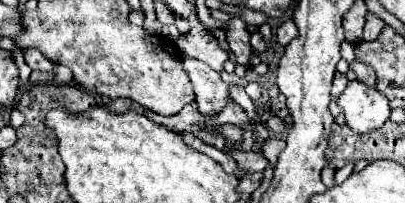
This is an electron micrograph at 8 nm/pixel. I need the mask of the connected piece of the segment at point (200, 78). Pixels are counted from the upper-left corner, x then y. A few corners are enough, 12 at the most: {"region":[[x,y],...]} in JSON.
{"region":[[180,56],[198,110],[206,116],[230,98],[226,82],[202,60]]}

